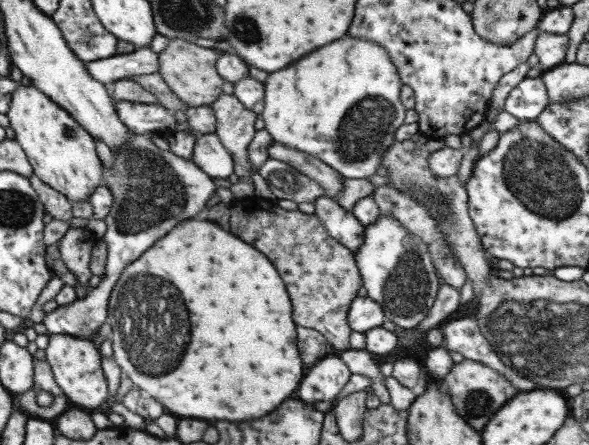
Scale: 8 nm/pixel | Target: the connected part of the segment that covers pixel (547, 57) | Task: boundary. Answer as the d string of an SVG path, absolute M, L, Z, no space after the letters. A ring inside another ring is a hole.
M540 33L535 40L534 54L538 56L543 71L565 62L568 50L568 34Z

